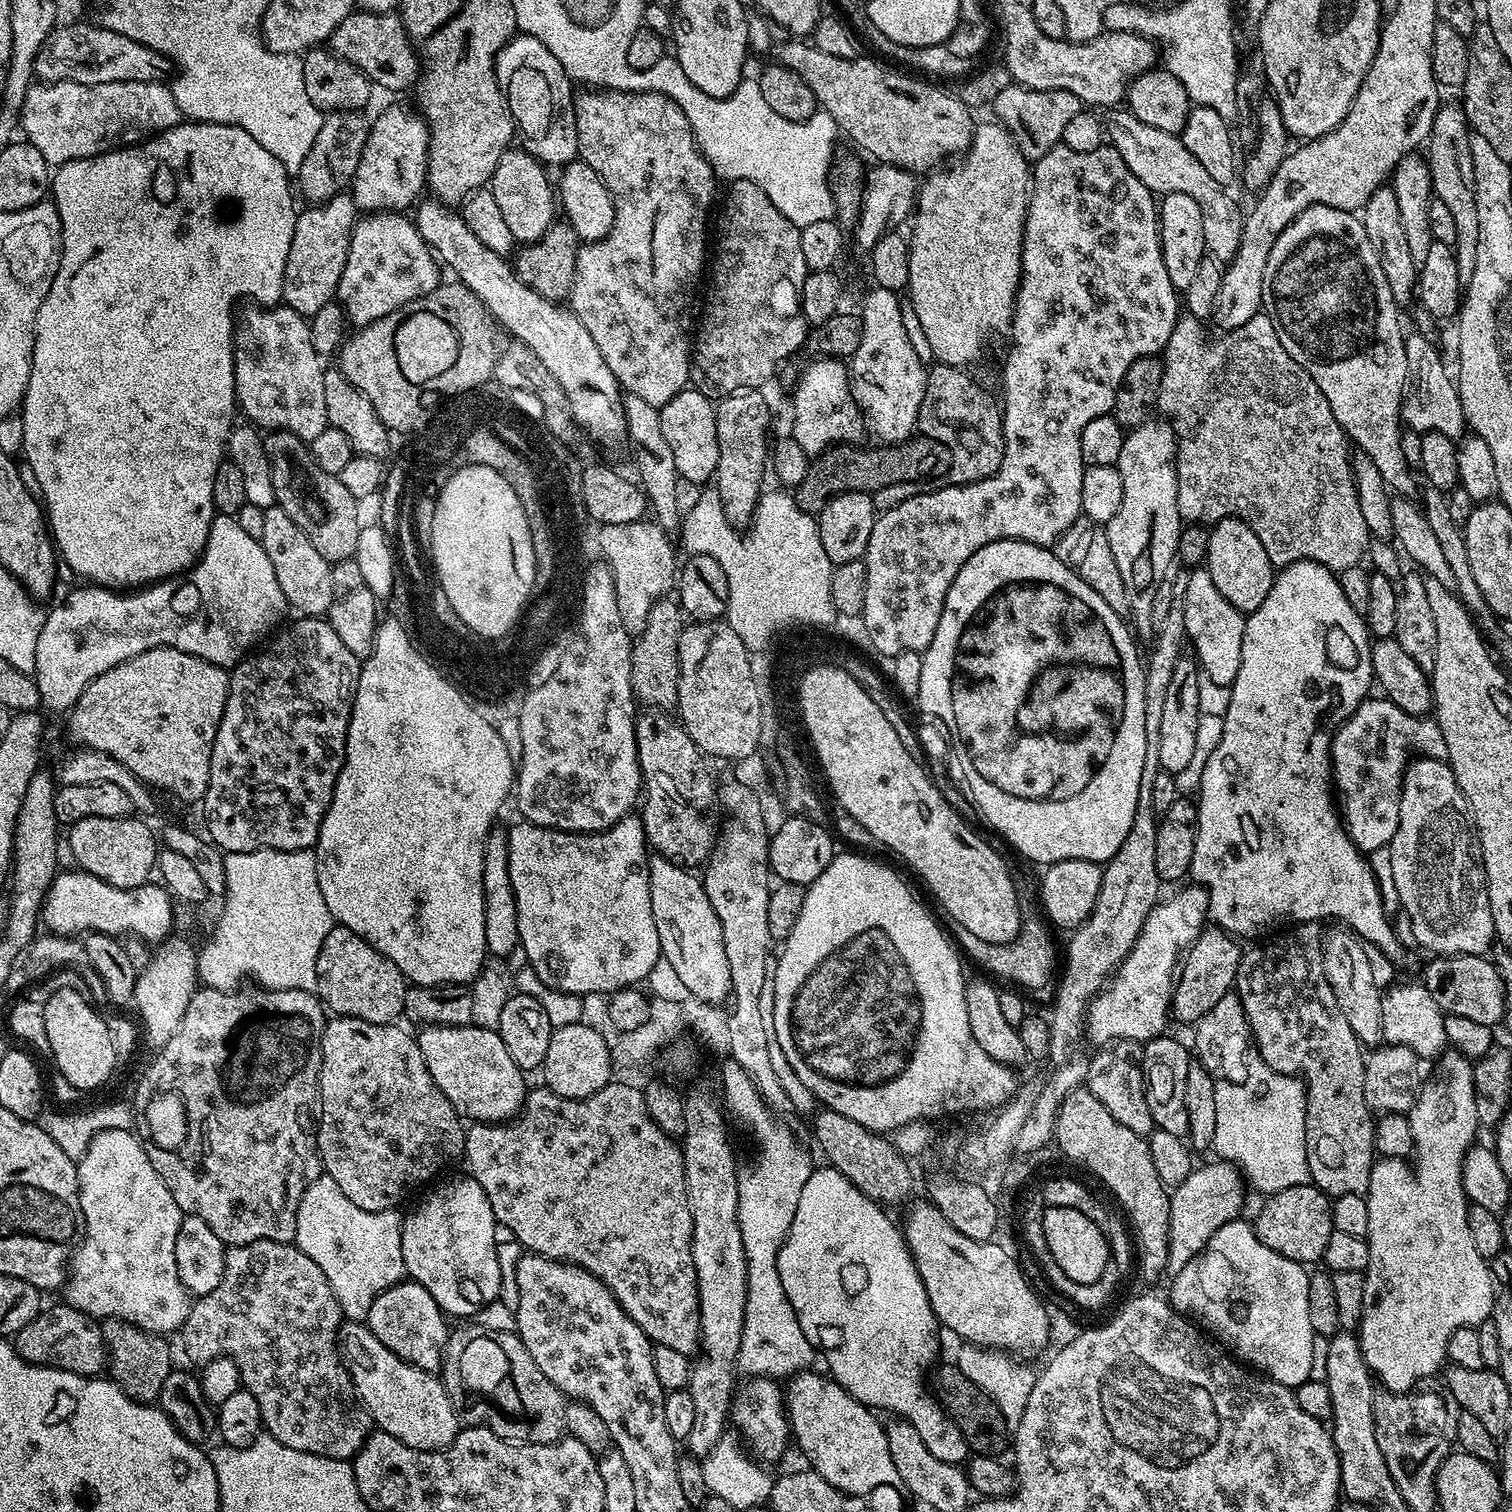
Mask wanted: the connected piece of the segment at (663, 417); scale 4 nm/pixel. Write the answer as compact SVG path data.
M695 390L679 392L665 408L660 409L660 421L670 454L674 454L674 466L679 479L698 485L711 481L718 466L718 430L713 401Z

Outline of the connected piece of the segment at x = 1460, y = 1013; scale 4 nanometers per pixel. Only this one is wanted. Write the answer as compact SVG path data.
M1484 956L1435 957L1426 970L1424 985L1447 1015L1473 1019L1488 1027L1504 1019L1505 984L1495 963Z

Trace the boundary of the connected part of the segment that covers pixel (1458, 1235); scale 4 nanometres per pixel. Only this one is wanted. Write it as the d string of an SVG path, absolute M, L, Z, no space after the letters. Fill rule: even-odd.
M1455 1050L1445 1051L1439 1059L1435 1061L1436 1069L1432 1072L1432 1077L1424 1084L1424 1089L1420 1092L1420 1097L1411 1101L1406 1115L1408 1126L1412 1135L1412 1146L1414 1157L1416 1156L1417 1168L1412 1169L1410 1165L1404 1164L1400 1158L1380 1158L1372 1165L1372 1173L1368 1179L1368 1209L1370 1210L1370 1226L1368 1227L1368 1267L1364 1277L1364 1309L1360 1315L1360 1326L1358 1329L1358 1339L1360 1342L1360 1353L1364 1356L1364 1362L1369 1373L1377 1381L1384 1383L1383 1387L1392 1393L1407 1393L1407 1388L1415 1386L1419 1380L1424 1380L1427 1376L1432 1376L1440 1368L1440 1363L1445 1363L1448 1354L1448 1343L1450 1334L1454 1334L1456 1328L1471 1328L1478 1326L1492 1315L1492 1305L1494 1303L1494 1281L1490 1271L1489 1261L1478 1254L1474 1247L1474 1241L1470 1239L1470 1226L1468 1225L1468 1209L1470 1201L1464 1192L1464 1165L1468 1159L1470 1149L1477 1143L1477 1132L1482 1127L1478 1118L1478 1106L1476 1105L1476 1087L1472 1070L1473 1061L1467 1056Z

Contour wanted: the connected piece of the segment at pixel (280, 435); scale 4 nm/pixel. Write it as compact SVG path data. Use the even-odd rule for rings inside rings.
M269 431L264 436L264 449L272 461L272 481L279 508L294 518L298 530L314 542L314 550L318 550L329 564L353 559L362 527L361 505L352 497L350 490L342 486L339 476L326 474L326 470L314 462L311 447L292 432Z

